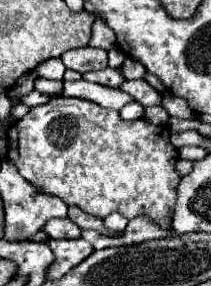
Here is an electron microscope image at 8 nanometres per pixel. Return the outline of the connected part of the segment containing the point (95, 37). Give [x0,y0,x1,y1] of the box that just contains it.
[88,16,117,51]

